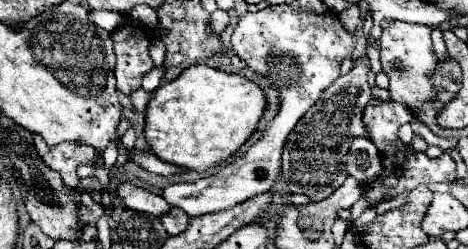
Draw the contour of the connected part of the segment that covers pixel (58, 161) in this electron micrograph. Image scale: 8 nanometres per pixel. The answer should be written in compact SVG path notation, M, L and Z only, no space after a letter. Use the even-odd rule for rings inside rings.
M33 135L35 147L41 155L41 159L61 175L63 183L71 189L79 185L77 167L79 165L95 165L97 149L95 147L83 147L81 143L63 143L63 145L47 145L41 135ZM83 147L83 149L79 149Z

